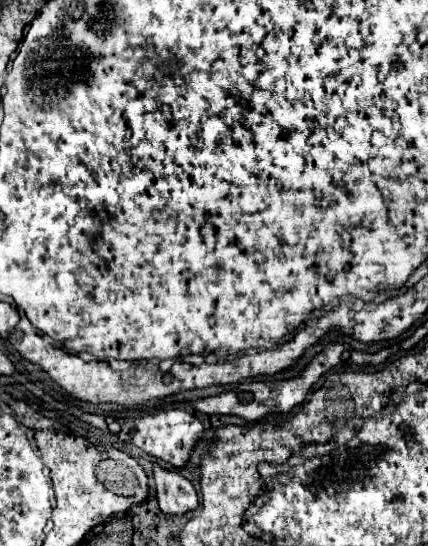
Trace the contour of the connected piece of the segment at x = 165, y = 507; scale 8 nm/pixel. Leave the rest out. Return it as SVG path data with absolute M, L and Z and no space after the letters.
M155 466L153 476L161 512L177 516L187 514L189 510L195 510L199 506L199 498L193 484L177 470L165 470L161 466Z

